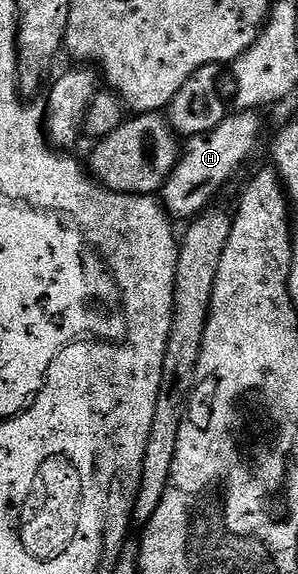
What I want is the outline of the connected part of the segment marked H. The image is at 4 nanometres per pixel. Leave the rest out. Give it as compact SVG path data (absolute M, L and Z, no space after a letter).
M234 112L216 128L185 139L178 163L160 191L160 202L171 219L193 220L211 205L214 193L253 152L262 130L258 116L254 112Z

